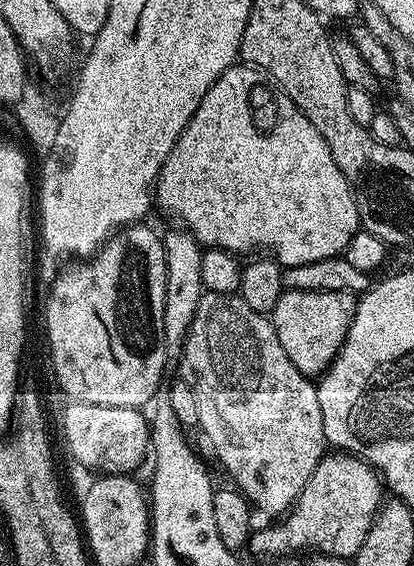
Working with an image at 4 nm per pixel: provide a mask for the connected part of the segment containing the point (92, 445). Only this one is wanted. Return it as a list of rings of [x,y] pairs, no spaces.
[[[68,402],[58,424],[64,427],[68,456],[96,474],[135,473],[135,468],[143,462],[144,456],[146,460],[150,452],[150,420],[139,408]]]

